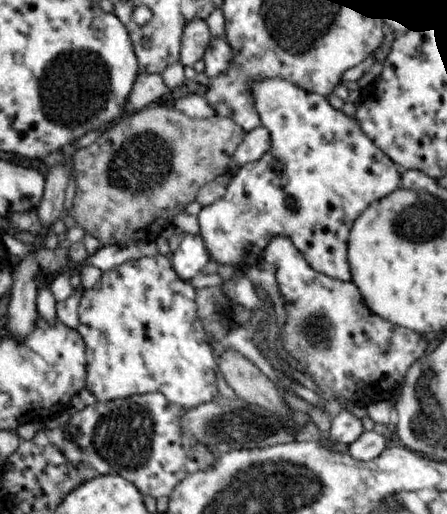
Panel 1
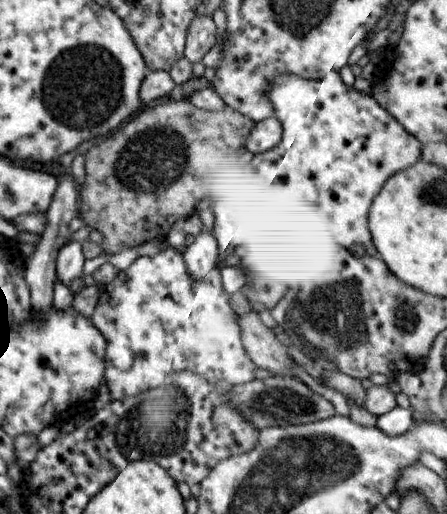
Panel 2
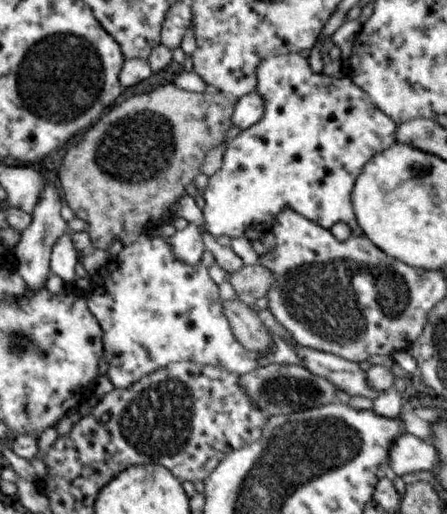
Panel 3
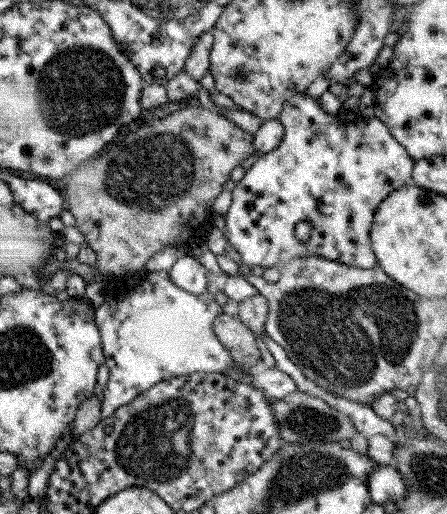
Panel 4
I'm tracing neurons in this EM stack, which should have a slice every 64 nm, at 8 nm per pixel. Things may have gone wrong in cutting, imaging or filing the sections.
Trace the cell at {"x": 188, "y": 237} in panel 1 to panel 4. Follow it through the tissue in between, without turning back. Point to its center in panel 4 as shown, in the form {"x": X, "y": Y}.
{"x": 187, "y": 274}

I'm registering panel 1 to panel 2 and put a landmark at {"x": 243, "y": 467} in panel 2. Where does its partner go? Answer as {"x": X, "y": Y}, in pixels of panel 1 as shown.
{"x": 212, "y": 489}

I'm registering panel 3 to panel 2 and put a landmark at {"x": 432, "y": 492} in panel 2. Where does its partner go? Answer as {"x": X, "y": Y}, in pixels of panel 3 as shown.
{"x": 433, "y": 466}

